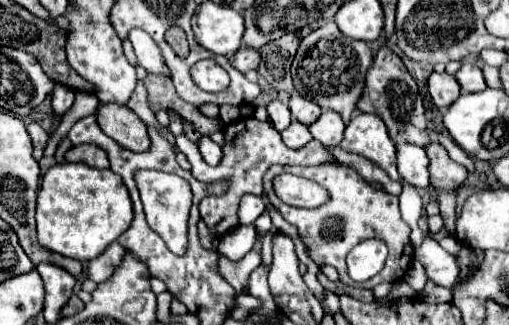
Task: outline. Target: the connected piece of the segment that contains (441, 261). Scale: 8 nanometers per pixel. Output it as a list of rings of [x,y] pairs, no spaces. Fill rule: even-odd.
[[[420,217],[418,220],[418,226],[427,234],[424,239],[424,243],[416,249],[416,259],[422,261],[424,269],[426,269],[426,275],[436,283],[436,285],[442,285],[442,287],[452,287],[460,275],[460,267],[456,263],[456,257],[452,257],[448,251],[444,251],[431,235],[429,235],[427,218]]]

